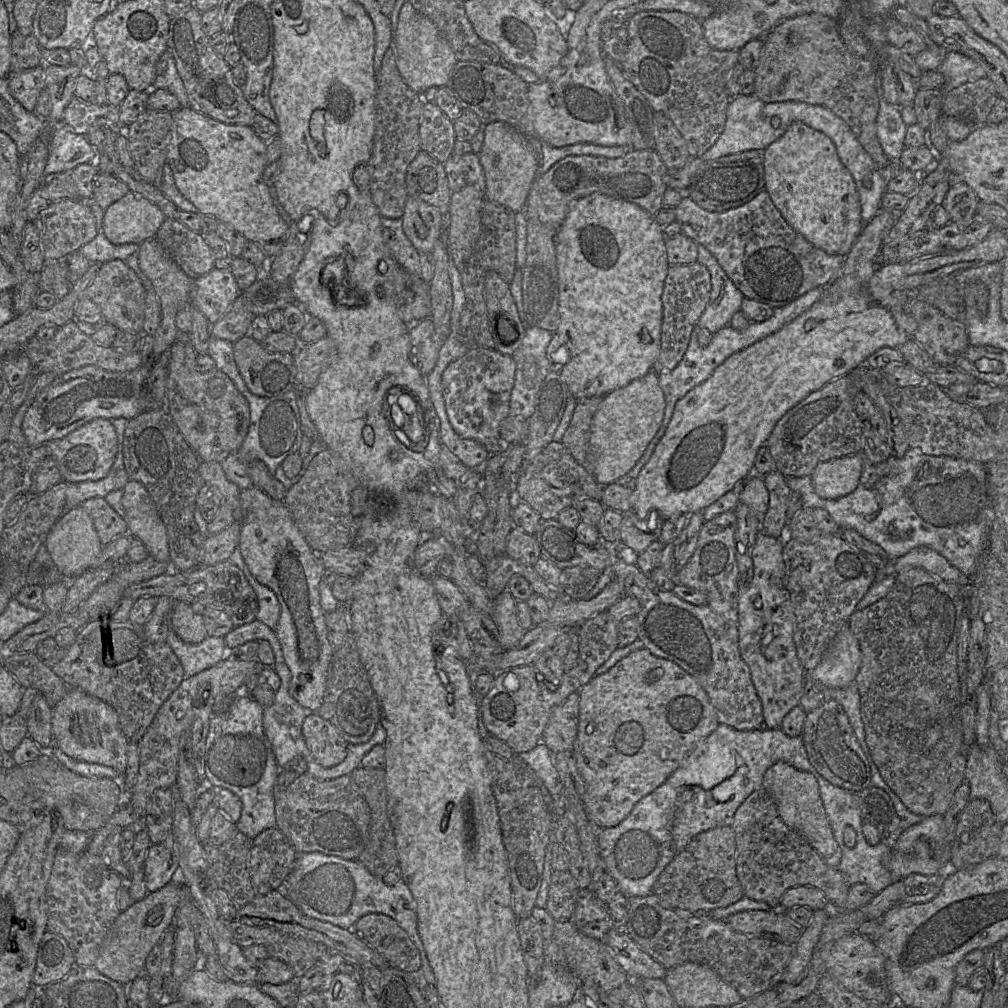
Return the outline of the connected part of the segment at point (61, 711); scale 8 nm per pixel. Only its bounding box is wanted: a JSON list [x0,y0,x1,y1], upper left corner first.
[51,688,128,776]

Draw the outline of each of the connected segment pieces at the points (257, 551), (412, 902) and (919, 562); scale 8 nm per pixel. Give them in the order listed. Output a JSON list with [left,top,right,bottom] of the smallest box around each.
[[238,487,334,712],[281,852,436,987],[875,546,972,586]]

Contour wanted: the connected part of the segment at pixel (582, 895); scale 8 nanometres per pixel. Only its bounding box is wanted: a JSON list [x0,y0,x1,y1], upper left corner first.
[572,889,616,943]

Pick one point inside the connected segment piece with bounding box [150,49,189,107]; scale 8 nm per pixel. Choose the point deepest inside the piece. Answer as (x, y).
(167, 77)

